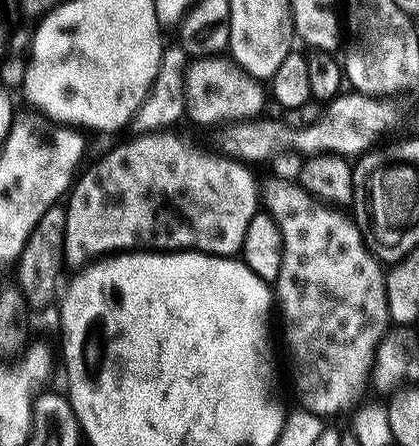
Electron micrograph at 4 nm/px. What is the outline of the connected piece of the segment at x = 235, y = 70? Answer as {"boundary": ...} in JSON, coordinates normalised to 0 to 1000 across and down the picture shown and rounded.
{"boundary":[[[535,126],[473,130],[451,146],[439,173],[439,233],[446,262],[477,283],[525,283],[532,274],[566,278],[618,267],[632,253],[635,202],[618,182],[594,173],[561,139]]]}

